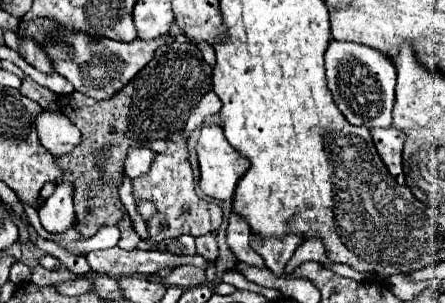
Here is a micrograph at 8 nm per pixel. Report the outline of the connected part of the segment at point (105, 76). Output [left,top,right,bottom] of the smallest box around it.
[26,18,174,100]

